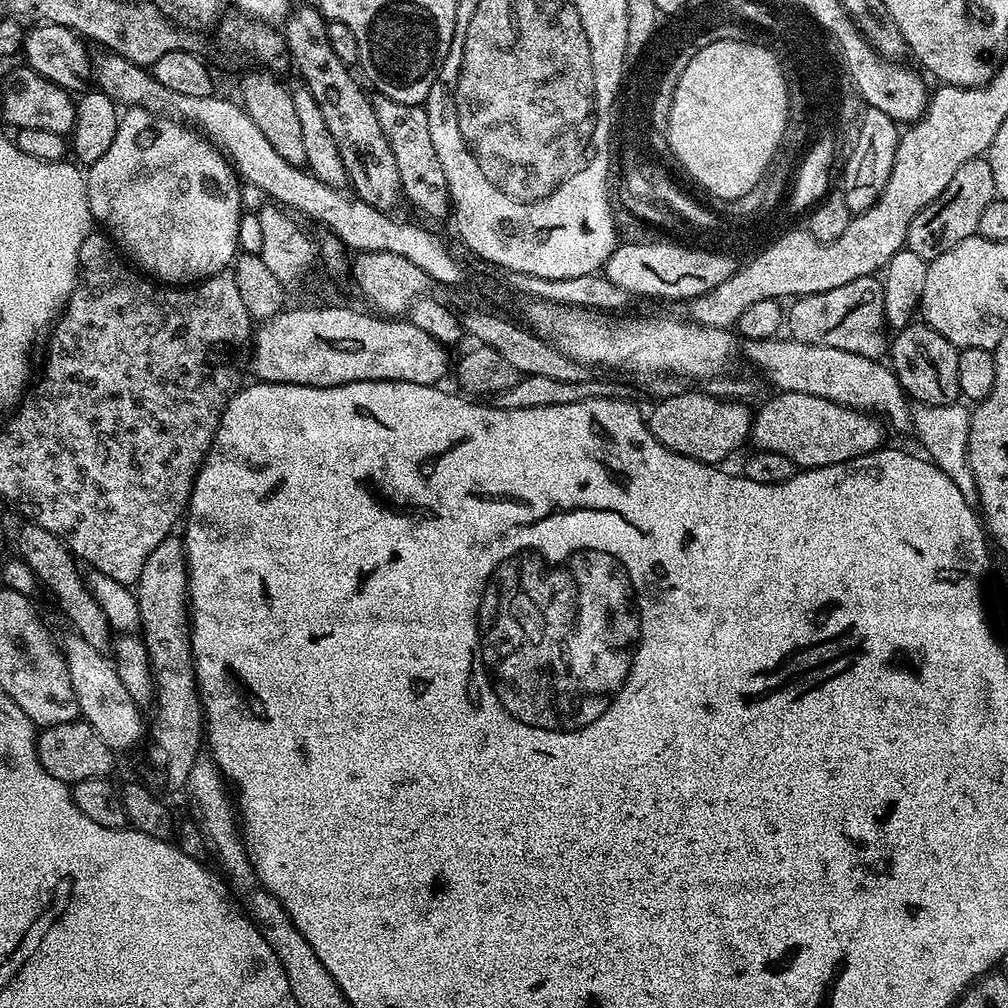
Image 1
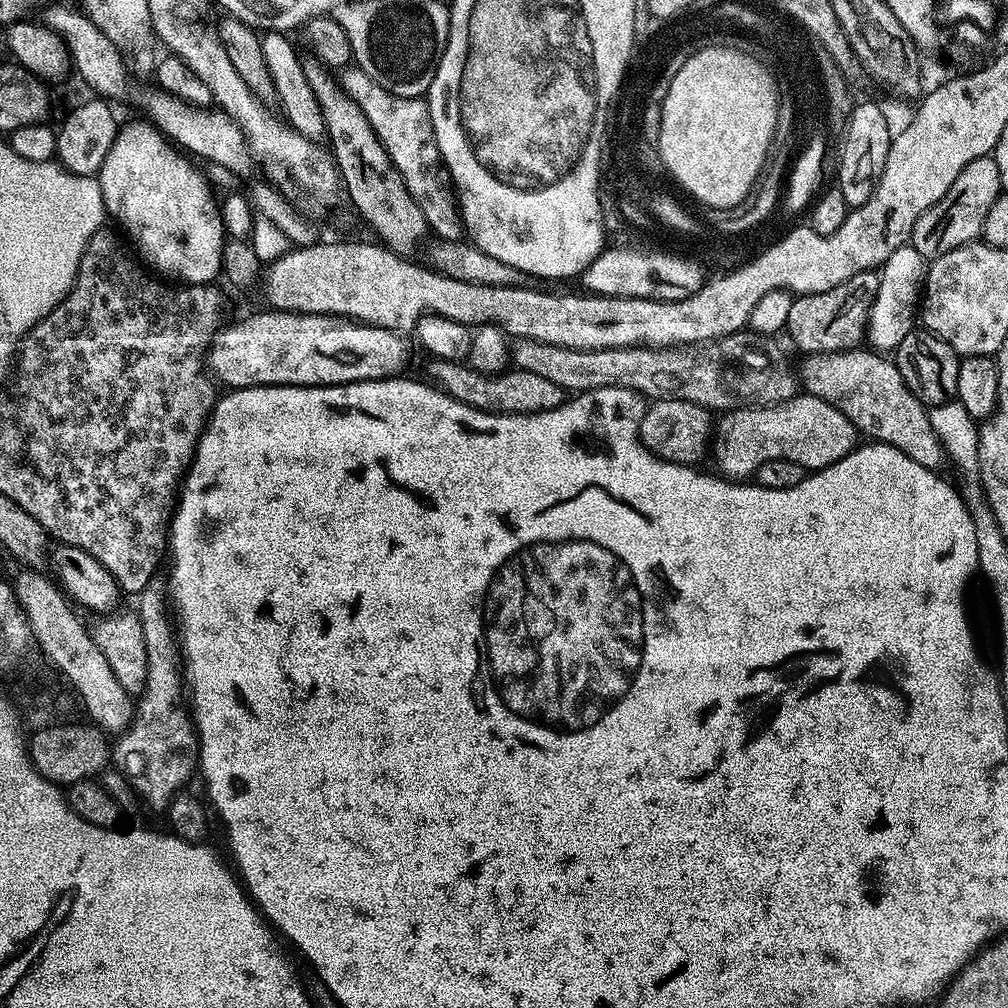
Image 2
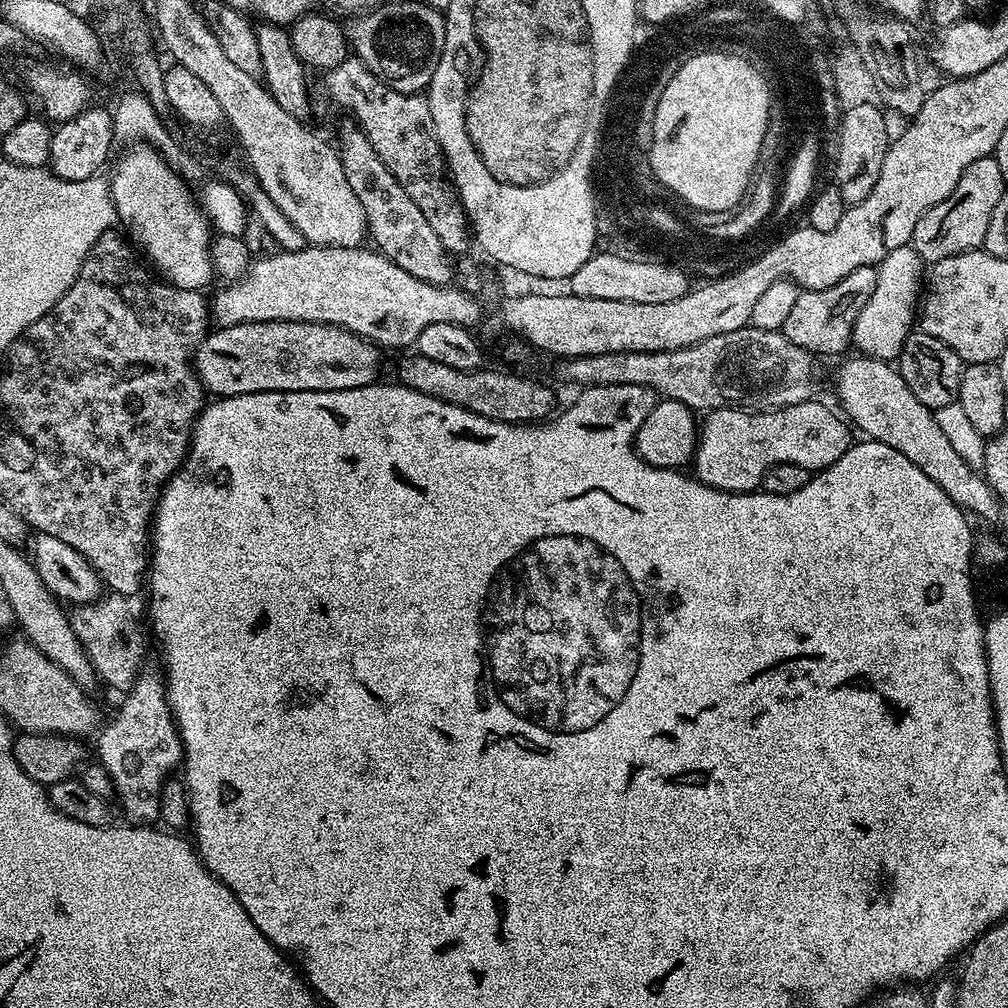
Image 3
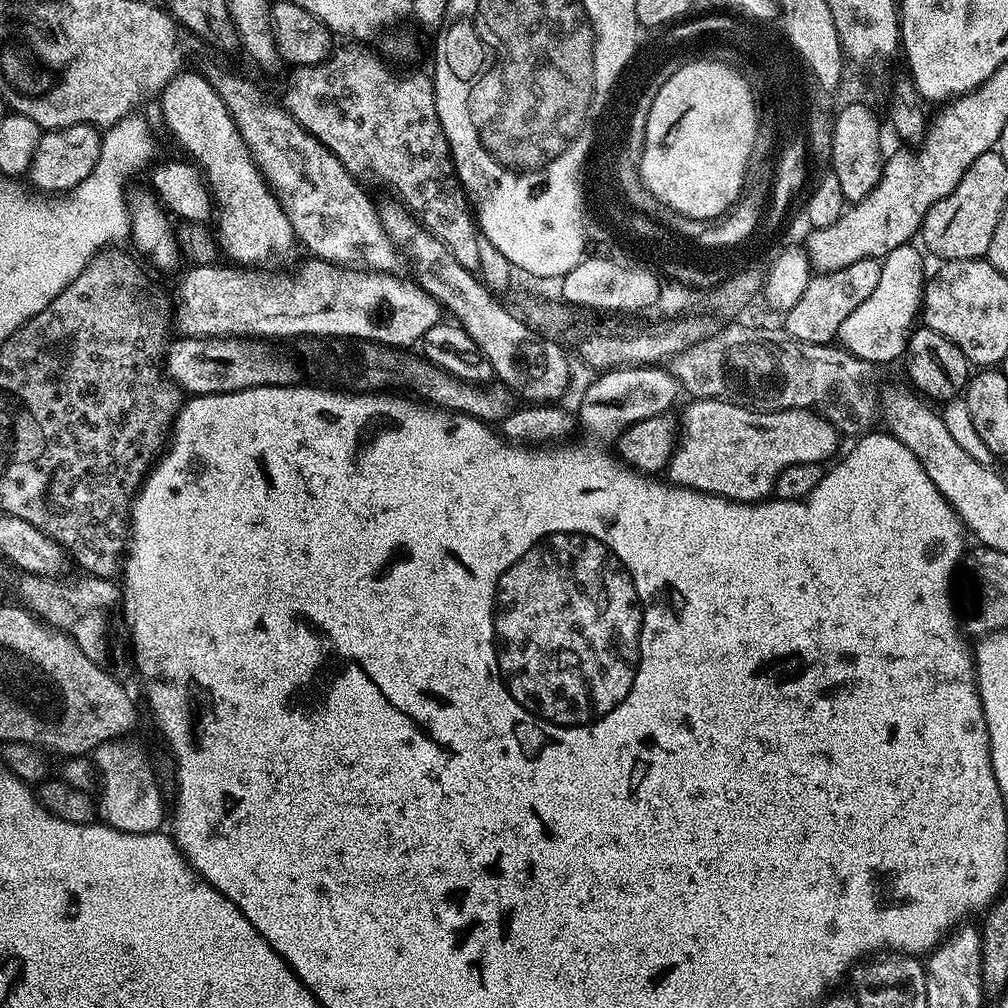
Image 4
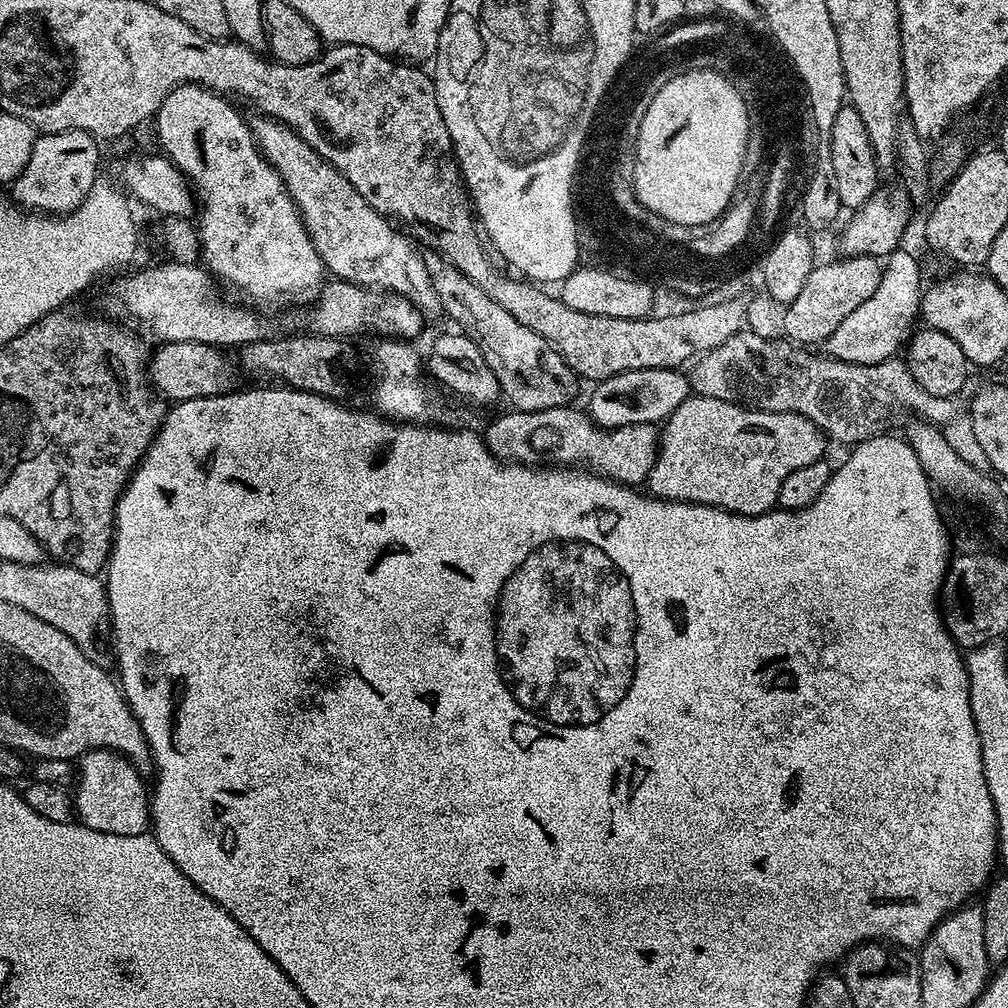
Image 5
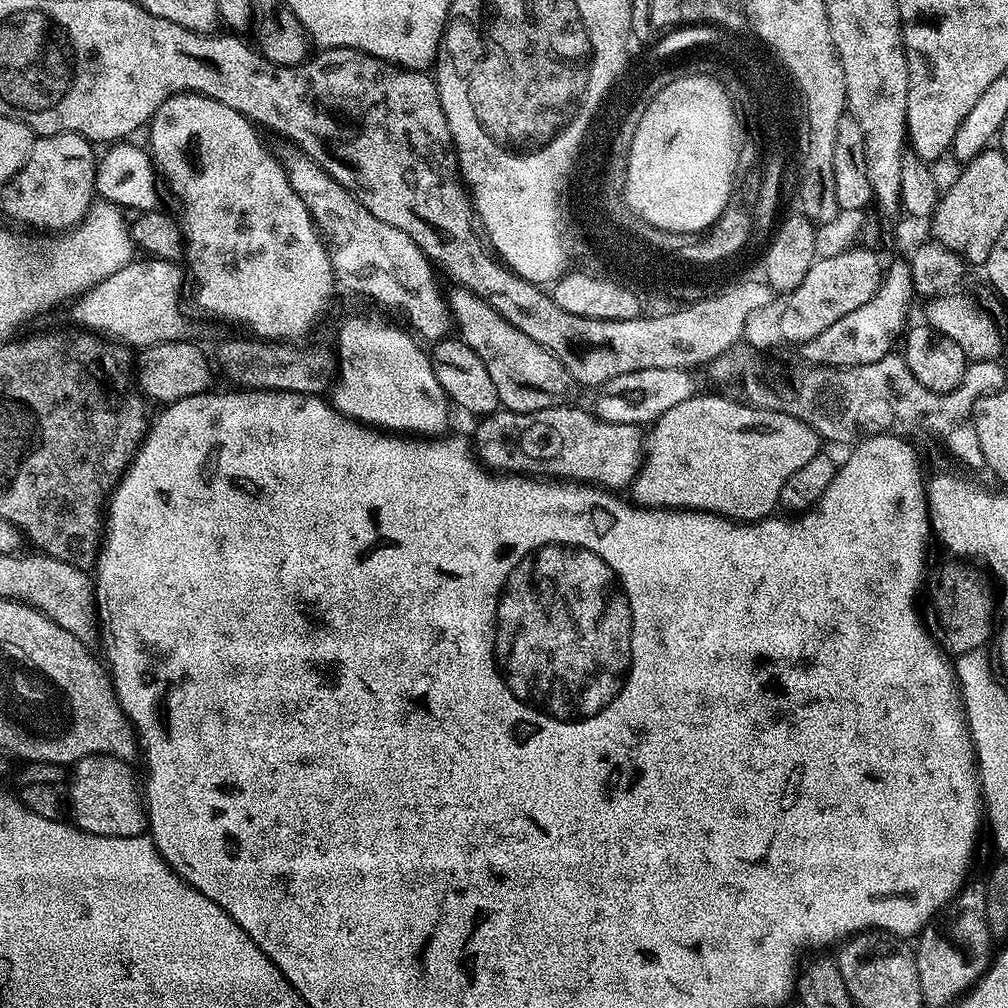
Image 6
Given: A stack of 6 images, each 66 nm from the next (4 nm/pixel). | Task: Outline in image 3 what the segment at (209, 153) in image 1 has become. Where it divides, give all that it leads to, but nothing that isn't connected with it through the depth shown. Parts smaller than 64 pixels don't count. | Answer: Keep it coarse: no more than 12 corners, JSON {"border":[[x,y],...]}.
{"border":[[147,142],[115,157],[123,231],[167,283],[207,289],[214,232]]}

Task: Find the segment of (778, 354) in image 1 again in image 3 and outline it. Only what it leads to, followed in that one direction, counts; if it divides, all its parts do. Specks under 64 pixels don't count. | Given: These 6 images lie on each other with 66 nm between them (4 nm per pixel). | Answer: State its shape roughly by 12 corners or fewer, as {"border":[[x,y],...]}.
{"border":[[889,361],[836,372],[843,415],[906,454],[965,513],[999,518],[988,481]]}

